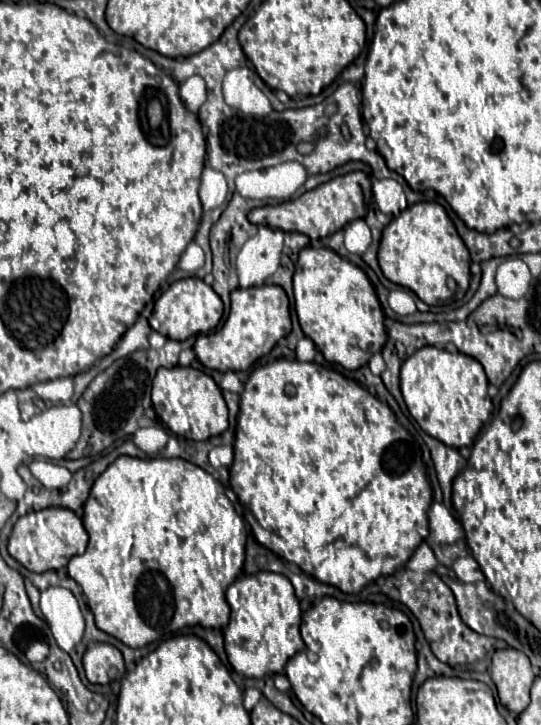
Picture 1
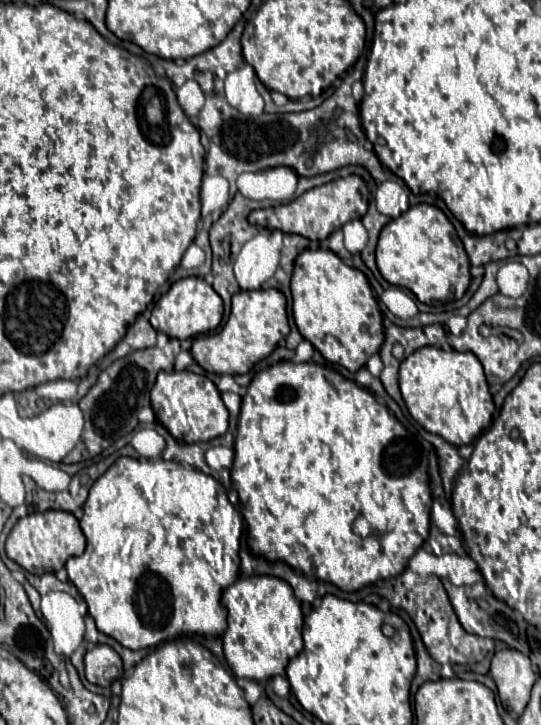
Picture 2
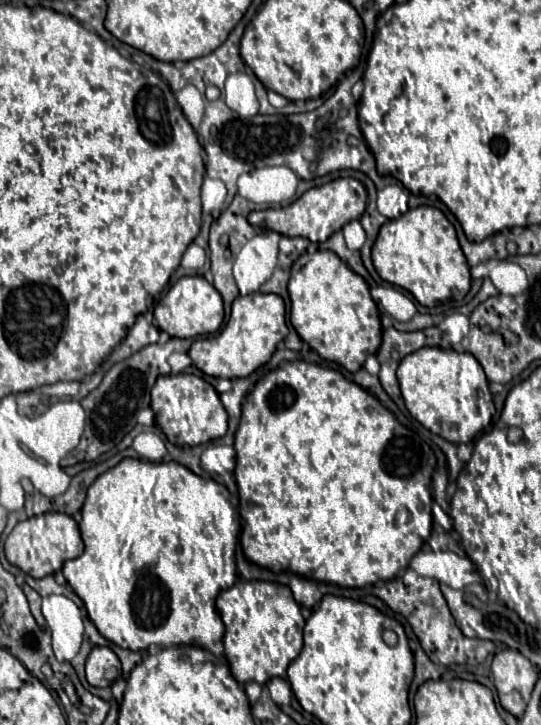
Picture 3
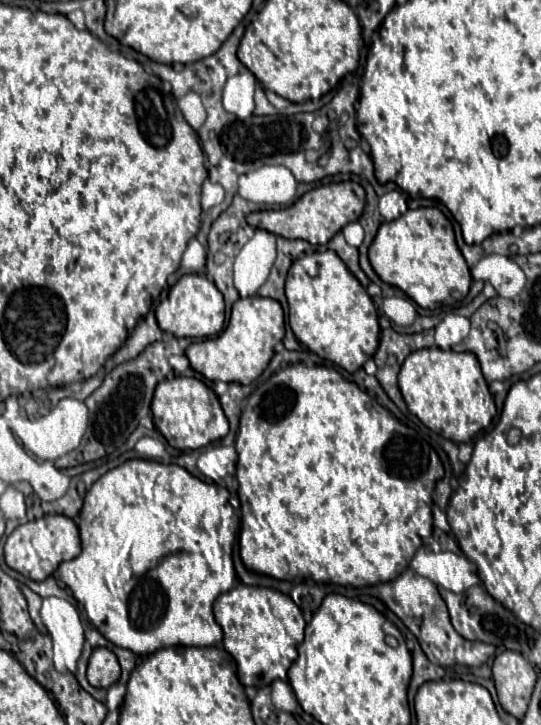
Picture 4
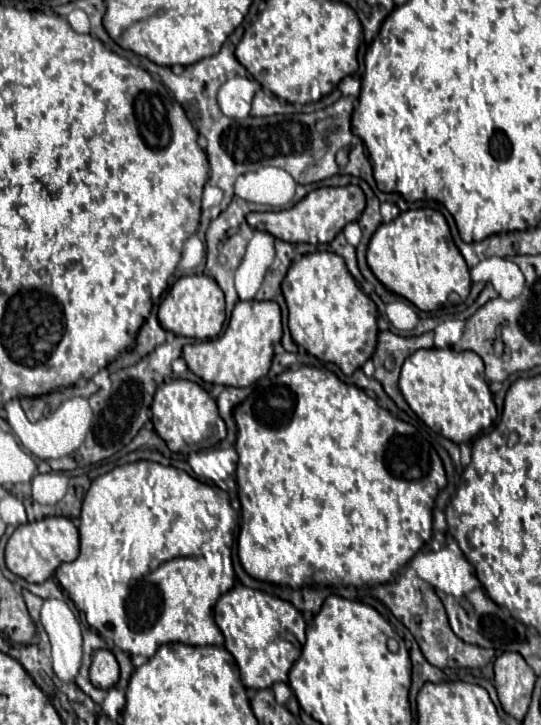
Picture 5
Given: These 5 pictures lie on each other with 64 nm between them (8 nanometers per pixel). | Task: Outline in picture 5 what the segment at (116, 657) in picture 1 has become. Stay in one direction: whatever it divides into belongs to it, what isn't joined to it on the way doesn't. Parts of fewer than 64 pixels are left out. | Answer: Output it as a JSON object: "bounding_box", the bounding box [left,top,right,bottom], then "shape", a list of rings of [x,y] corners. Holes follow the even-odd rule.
{"bounding_box":[90,650,120,690],"shape":[[[96,650],[92,656],[92,666],[90,666],[90,682],[96,688],[108,690],[118,682],[120,668],[110,650]]]}

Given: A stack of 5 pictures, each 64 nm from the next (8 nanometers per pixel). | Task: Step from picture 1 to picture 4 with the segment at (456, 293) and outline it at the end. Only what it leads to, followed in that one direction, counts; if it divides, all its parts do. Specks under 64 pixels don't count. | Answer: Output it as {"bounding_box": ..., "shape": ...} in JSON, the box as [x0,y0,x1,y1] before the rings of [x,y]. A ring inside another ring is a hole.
{"bounding_box":[368,208,472,308],"shape":[[[438,208],[408,210],[400,218],[392,220],[392,222],[384,222],[370,246],[368,256],[370,256],[370,264],[372,264],[374,272],[380,276],[382,282],[400,288],[422,308],[434,308],[436,302],[444,302],[450,296],[452,298],[466,296],[470,290],[470,284],[472,284],[468,264],[454,240],[454,228],[452,228],[452,224],[448,228],[448,218]]]}

